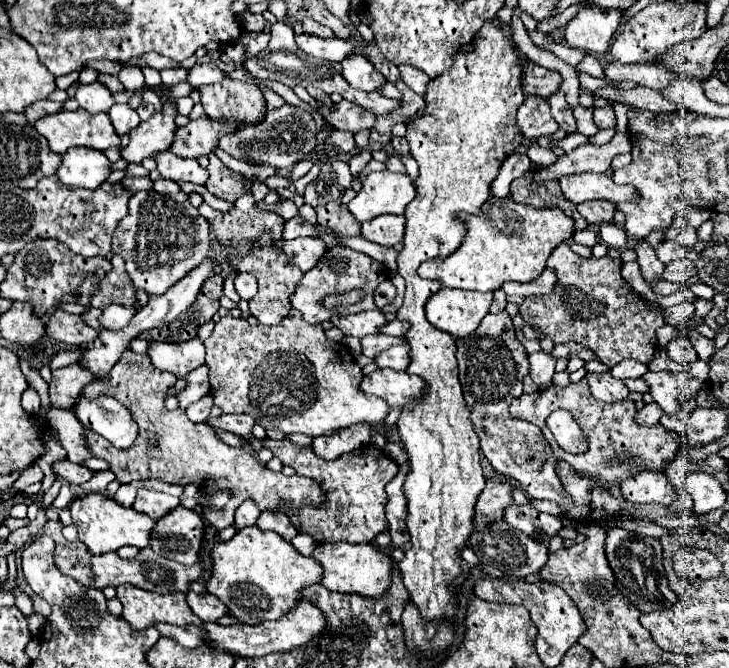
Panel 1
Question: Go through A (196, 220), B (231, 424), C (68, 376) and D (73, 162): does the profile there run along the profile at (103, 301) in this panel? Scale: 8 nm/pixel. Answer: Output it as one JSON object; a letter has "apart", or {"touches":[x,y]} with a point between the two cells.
{"A":{"touches":[129,276]},"B":"apart","C":"apart","D":"apart"}

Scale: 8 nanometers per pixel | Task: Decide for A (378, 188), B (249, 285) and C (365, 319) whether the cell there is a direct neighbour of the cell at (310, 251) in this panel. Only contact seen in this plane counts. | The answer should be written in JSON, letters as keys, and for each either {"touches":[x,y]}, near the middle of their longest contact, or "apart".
{"A":"apart","B":"apart","C":"apart"}

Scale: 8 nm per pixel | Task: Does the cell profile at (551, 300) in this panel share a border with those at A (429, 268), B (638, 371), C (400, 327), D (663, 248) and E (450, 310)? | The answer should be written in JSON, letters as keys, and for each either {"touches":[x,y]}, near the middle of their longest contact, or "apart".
{"A":{"touches":[552,251]},"B":{"touches":[629,358]},"C":"apart","D":"apart","E":"apart"}

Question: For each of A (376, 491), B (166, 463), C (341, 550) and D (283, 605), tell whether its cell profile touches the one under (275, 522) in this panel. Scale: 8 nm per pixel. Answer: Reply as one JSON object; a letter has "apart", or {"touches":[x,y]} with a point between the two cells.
{"A":{"touches":[292,523]},"B":{"touches":[274,510]},"C":"apart","D":{"touches":[274,532]}}

